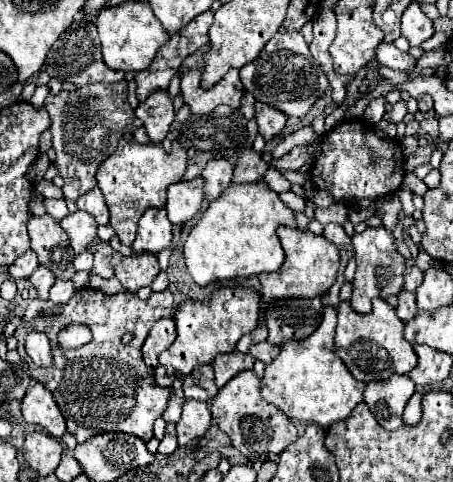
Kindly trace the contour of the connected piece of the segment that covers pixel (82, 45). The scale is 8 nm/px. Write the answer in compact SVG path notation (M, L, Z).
M86 20L72 22L72 26L60 34L58 42L54 42L54 46L50 48L50 54L46 56L44 70L52 78L58 78L62 82L72 82L76 86L84 86L84 84L92 84L92 82L108 82L108 84L112 84L112 82L120 82L124 78L124 72L110 70L102 62L96 24L86 22Z

